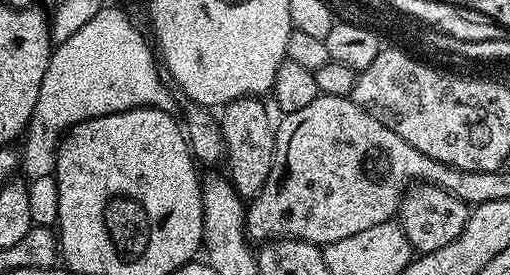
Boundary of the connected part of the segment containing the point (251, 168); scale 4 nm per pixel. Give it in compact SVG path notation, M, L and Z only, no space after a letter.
M240 97L229 102L219 113L225 144L224 160L229 161L227 176L243 199L257 196L271 175L271 163L275 159L275 121L269 118L269 109L263 102L261 97Z

